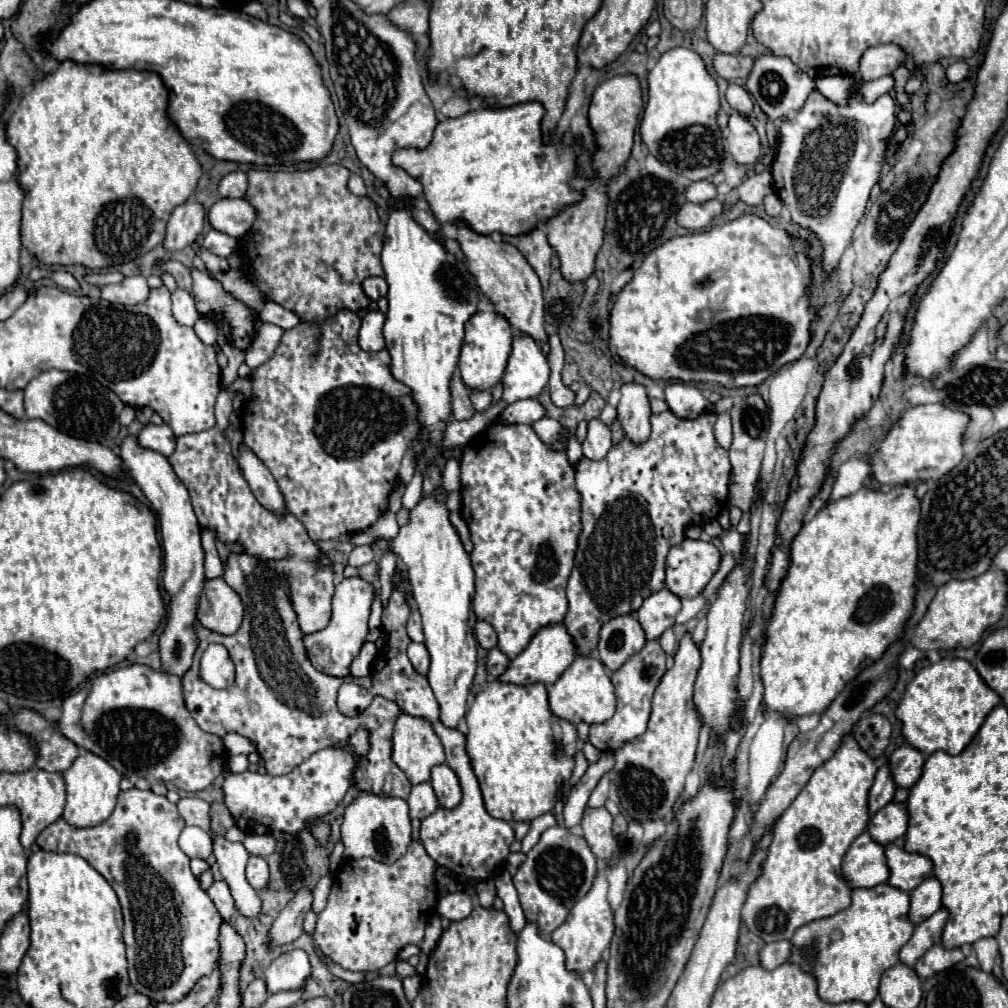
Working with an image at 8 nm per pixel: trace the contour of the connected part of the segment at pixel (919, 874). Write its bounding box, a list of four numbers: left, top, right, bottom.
[885,842,933,892]

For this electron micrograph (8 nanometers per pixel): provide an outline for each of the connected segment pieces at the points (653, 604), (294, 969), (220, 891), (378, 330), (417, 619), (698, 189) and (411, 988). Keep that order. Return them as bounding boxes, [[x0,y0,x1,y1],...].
[[637,588,681,640],[265,950,311,994],[207,880,235,920],[359,310,385,352],[407,604,425,642],[685,180,717,204],[401,976,421,1002]]

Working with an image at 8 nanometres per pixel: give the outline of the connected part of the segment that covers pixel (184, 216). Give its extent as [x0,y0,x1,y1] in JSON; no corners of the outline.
[165,200,205,252]

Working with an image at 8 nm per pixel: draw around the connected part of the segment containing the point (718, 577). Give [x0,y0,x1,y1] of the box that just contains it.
[701,554,735,598]

